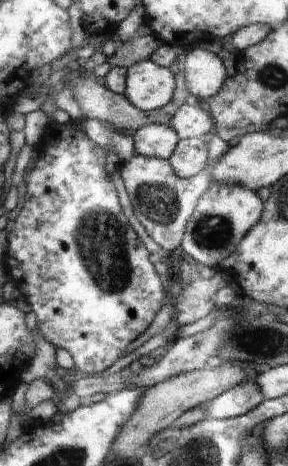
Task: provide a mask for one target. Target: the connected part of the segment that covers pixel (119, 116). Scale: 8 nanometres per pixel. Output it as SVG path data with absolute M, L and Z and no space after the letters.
M186 46L179 50L179 58L181 62L175 64L177 71L176 93L174 93L174 97L172 97L172 101L170 101L170 107L162 107L162 111L142 111L141 109L134 107L125 94L117 94L110 91L100 79L93 75L78 75L78 73L75 73L75 68L72 67L69 70L68 76L72 75L72 78L74 79L74 97L80 105L83 115L85 115L86 118L96 118L105 125L114 127L116 130L126 133L133 133L137 129L148 124L170 125L171 117L178 111L178 109L180 109L180 107L182 107L182 105L187 103L188 96L190 96L188 88L186 87L183 61L185 60L185 56L191 51L191 48L190 46Z

